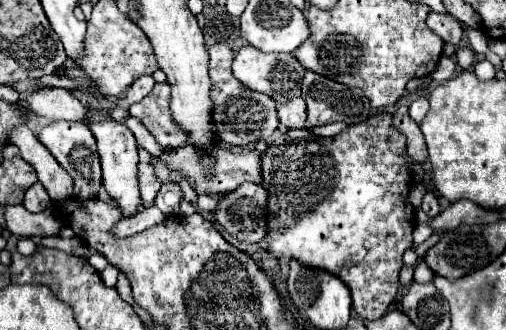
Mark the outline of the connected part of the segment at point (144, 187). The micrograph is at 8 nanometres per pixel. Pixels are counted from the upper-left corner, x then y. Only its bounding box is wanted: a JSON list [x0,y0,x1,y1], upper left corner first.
[138,147,162,205]

